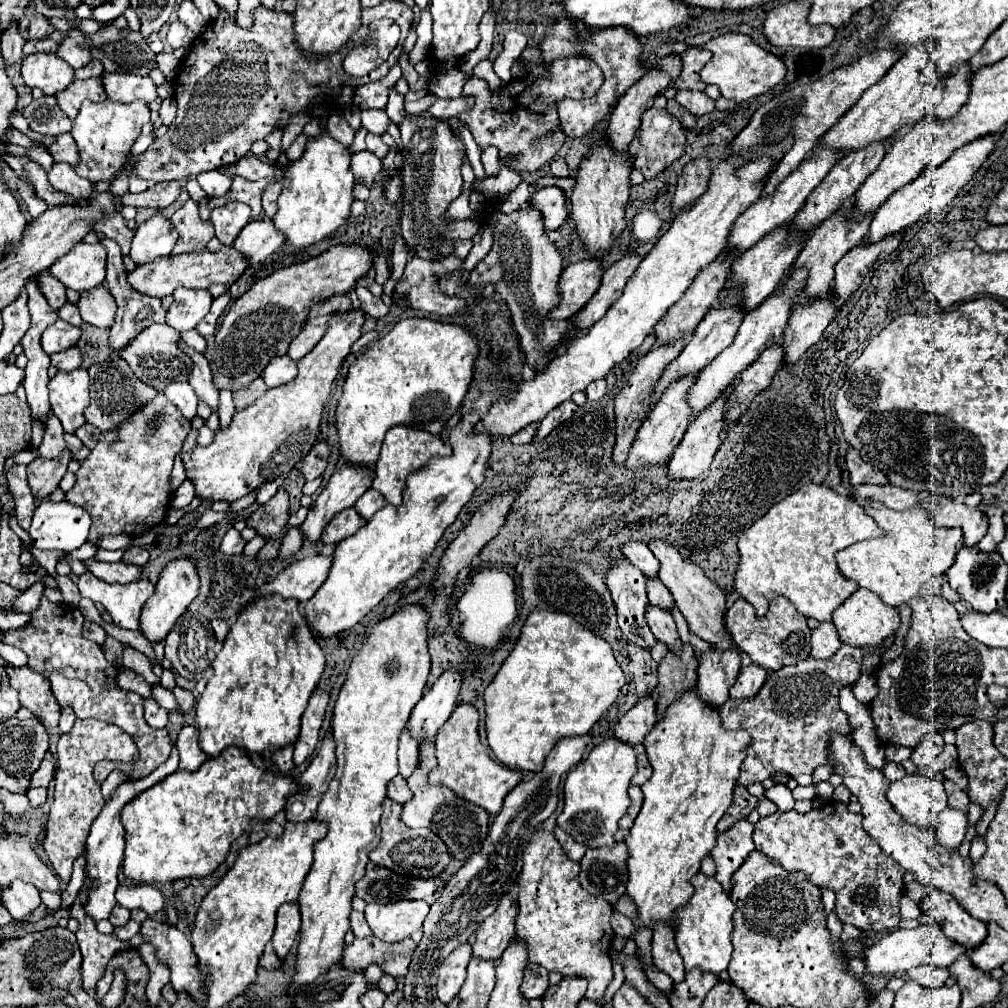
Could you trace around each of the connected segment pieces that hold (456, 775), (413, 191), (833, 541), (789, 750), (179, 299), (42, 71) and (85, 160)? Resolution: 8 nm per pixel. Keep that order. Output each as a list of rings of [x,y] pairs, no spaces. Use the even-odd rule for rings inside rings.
[[[460,704],[454,708],[452,716],[438,730],[436,736],[436,760],[438,768],[430,772],[432,784],[444,784],[460,798],[484,808],[490,816],[498,816],[504,804],[504,796],[522,782],[522,774],[498,764],[490,758],[478,736],[478,712],[472,704]]]
[[[408,114],[400,124],[402,144],[404,144],[404,210],[402,210],[402,236],[410,248],[422,258],[432,258],[434,254],[450,256],[452,242],[458,238],[472,238],[478,232],[478,224],[474,220],[452,222],[450,226],[442,226],[442,214],[448,204],[460,196],[462,192],[462,158],[466,154],[466,146],[462,138],[458,138],[450,124],[440,118],[420,118],[416,114]]]
[[[808,484],[790,494],[788,498],[784,498],[782,502],[774,504],[770,512],[756,520],[738,540],[740,564],[734,574],[734,590],[756,608],[756,616],[766,614],[768,602],[772,598],[786,596],[796,606],[796,610],[806,618],[816,618],[818,622],[832,622],[834,610],[858,588],[856,582],[840,574],[840,570],[836,568],[834,554],[842,548],[848,548],[850,544],[878,536],[884,536],[882,528],[864,512],[864,508],[856,500],[838,494],[822,484]]]
[[[844,644],[830,660],[798,660],[792,666],[772,672],[756,698],[748,702],[728,700],[720,708],[724,730],[746,730],[752,738],[742,762],[742,772],[738,778],[740,786],[764,782],[772,772],[788,772],[792,778],[798,778],[800,774],[810,774],[820,764],[828,764],[828,736],[832,732],[846,736],[850,734],[848,718],[838,708],[838,690],[858,680],[862,656],[862,648]],[[818,661],[822,666],[818,666]],[[852,662],[854,666],[848,666]]]
[[[176,288],[172,296],[174,296],[174,302],[166,310],[166,322],[170,328],[178,332],[196,328],[212,304],[212,296],[208,294],[208,290]]]
[[[38,52],[22,60],[22,78],[30,88],[40,88],[44,94],[56,94],[74,82],[74,70],[56,54]]]
[[[86,100],[80,106],[80,112],[70,132],[80,152],[80,164],[76,166],[76,174],[82,178],[88,178],[90,182],[114,180],[114,176],[124,168],[126,156],[132,144],[140,136],[140,128],[148,120],[150,120],[150,110],[148,110],[148,104],[144,104],[142,100],[136,100],[130,104],[120,104],[110,100],[104,100],[104,102]]]

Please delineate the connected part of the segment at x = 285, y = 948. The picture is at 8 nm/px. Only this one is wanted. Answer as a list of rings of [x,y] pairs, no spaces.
[[[282,904],[276,912],[276,932],[272,936],[272,946],[280,958],[286,958],[300,930],[300,910],[298,904]]]

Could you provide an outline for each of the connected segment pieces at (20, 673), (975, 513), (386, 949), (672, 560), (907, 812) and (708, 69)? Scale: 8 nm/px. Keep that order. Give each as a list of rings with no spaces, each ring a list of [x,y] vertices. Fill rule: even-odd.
[[[28,666],[26,668],[6,668],[10,676],[10,686],[18,690],[20,704],[26,706],[38,720],[44,720],[44,728],[56,728],[60,720],[60,704],[52,696],[50,684],[46,676],[32,672]]]
[[[926,494],[922,504],[938,526],[958,526],[964,532],[964,546],[976,546],[988,528],[988,518],[978,508],[954,504],[950,498]]]
[[[370,936],[364,940],[354,940],[354,944],[344,948],[342,966],[360,972],[360,970],[366,970],[368,964],[378,962],[382,970],[392,974],[394,978],[406,976],[414,948],[416,944],[412,944],[410,938],[396,944],[388,944],[378,940],[376,936]]]
[[[654,540],[648,544],[648,548],[654,552],[654,556],[660,560],[660,572],[658,578],[660,582],[672,592],[674,602],[678,606],[678,610],[682,612],[682,616],[688,622],[688,628],[702,640],[706,640],[708,644],[720,644],[720,648],[728,648],[728,644],[732,644],[732,648],[736,648],[732,636],[724,630],[724,622],[722,616],[726,612],[726,594],[712,584],[704,572],[700,572],[702,568],[698,568],[696,564],[686,562],[668,542],[664,540]]]
[[[906,774],[902,780],[892,782],[886,792],[886,798],[894,806],[894,810],[902,816],[902,820],[912,826],[932,826],[934,818],[946,808],[944,782],[930,778],[926,774]]]
[[[728,32],[728,34],[722,34],[722,36],[710,40],[708,44],[704,44],[704,48],[708,48],[712,52],[712,58],[702,68],[700,78],[706,84],[716,84],[720,88],[722,96],[728,100],[744,102],[748,98],[764,94],[770,88],[774,88],[776,84],[780,84],[786,76],[786,66],[784,66],[782,58],[760,48],[758,44],[754,44],[750,40],[750,36]]]

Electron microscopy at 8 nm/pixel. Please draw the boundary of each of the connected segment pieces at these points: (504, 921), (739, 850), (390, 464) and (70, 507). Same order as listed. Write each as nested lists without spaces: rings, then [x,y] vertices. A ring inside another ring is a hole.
[[[502,898],[496,912],[480,924],[474,936],[472,954],[480,960],[496,960],[514,938],[514,922],[518,916],[518,904],[514,898]]]
[[[748,818],[738,820],[732,828],[718,834],[718,842],[710,852],[716,864],[716,880],[722,884],[726,892],[730,892],[732,888],[732,880],[730,880],[732,874],[754,850],[752,832],[754,832],[754,824],[748,822]]]
[[[406,426],[390,428],[386,432],[386,438],[380,450],[380,458],[376,464],[376,478],[372,482],[372,488],[382,492],[388,504],[398,506],[398,500],[402,500],[402,492],[406,488],[406,476],[424,468],[434,456],[450,456],[450,454],[452,454],[452,446],[442,442],[438,436],[432,436],[422,430],[412,430]]]
[[[44,498],[32,516],[28,530],[32,546],[40,550],[70,552],[80,548],[88,540],[90,514],[72,502],[52,502]]]

